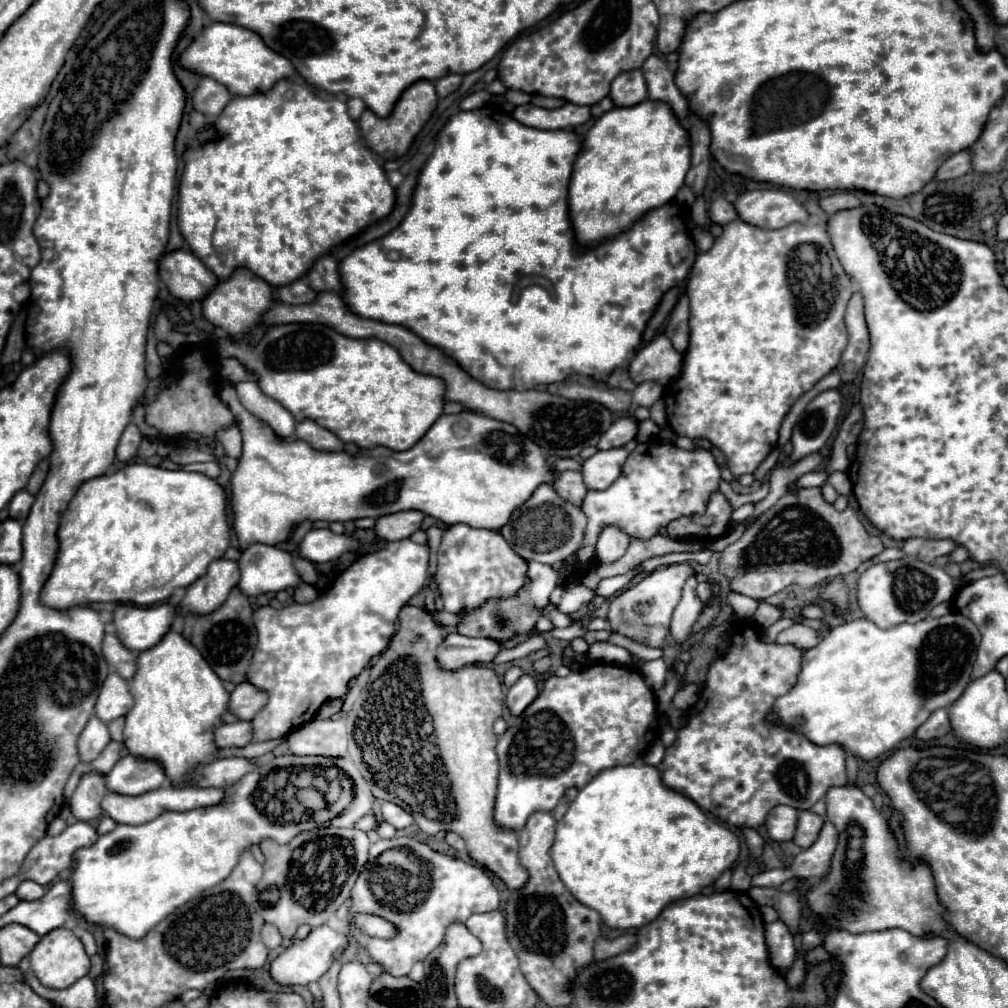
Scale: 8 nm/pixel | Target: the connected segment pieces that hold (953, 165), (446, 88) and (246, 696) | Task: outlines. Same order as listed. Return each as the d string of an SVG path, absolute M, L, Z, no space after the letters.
M962 150L960 154L954 154L940 166L940 170L936 172L936 180L952 180L968 172L972 172L972 152Z
M448 74L448 76L440 78L440 80L436 80L434 84L436 84L436 90L438 90L438 96L440 96L440 98L446 98L446 96L450 96L452 92L458 90L458 86L462 84L462 76L458 76L458 74Z
M242 682L230 694L228 712L232 712L238 720L250 720L260 710L260 706L264 706L264 702L266 698L262 690L256 690L252 684Z

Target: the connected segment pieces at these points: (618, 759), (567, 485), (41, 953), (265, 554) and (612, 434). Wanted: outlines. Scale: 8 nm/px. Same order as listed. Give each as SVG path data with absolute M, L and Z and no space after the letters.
M594 664L588 670L572 672L566 678L550 676L540 696L512 720L510 728L498 740L500 776L494 806L496 826L516 832L526 826L526 820L534 812L552 812L568 788L580 790L602 770L638 762L648 746L648 728L656 728L656 724L654 692L644 684L636 670L614 664Z
M560 472L558 480L554 482L554 490L558 492L558 496L574 506L582 506L584 502L584 496L588 492L588 488L584 486L584 480L582 480L582 474L578 472Z
M56 928L40 938L40 942L30 952L30 970L40 978L40 982L54 990L64 990L76 980L84 978L90 970L90 958L80 942L80 938L70 928Z
M250 544L238 560L240 582L238 590L246 596L286 590L300 584L300 576L292 566L292 554L268 544Z
M622 416L600 436L598 450L624 446L626 442L634 440L636 434L638 434L638 422L634 418L630 418L630 416Z

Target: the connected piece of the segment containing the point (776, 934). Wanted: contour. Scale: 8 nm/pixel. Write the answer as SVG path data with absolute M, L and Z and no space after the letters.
M774 920L766 924L766 942L770 950L772 964L780 970L786 972L796 956L796 946L794 946L794 936L790 928L782 920Z

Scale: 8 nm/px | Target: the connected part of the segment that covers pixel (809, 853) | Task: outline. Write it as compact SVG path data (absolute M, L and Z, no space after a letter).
M826 822L824 828L820 830L818 840L794 858L790 870L794 872L796 878L828 876L832 868L832 856L836 852L836 844L838 844L838 832L830 822Z

